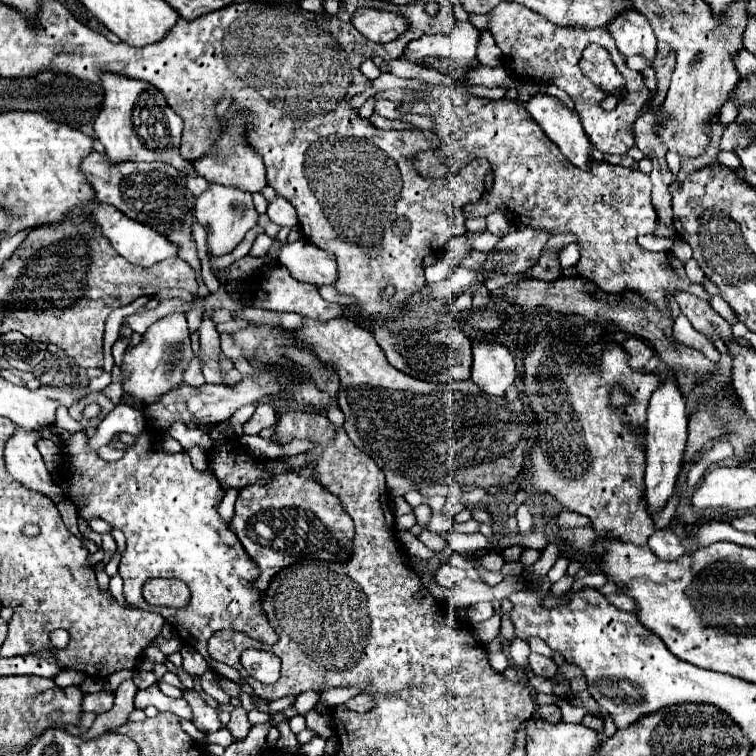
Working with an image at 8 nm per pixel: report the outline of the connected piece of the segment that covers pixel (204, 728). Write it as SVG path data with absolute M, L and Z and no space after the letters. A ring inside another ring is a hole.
M186 691L184 699L190 703L190 707L194 711L194 725L202 733L214 733L214 731L218 731L222 727L218 715L216 715L216 709L206 705L196 691Z

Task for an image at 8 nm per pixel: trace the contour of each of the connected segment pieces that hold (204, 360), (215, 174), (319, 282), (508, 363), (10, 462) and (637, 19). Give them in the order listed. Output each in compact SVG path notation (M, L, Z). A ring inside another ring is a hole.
M204 319L200 325L200 353L198 353L198 361L200 361L200 369L202 375L206 379L206 383L222 383L222 385L234 385L240 381L240 373L238 369L222 369L220 365L220 333L216 331L216 325L210 319Z
M240 113L236 119L232 119L226 133L218 141L218 145L212 149L212 153L196 159L194 167L202 177L210 179L212 183L238 187L238 189L248 191L248 193L258 193L258 191L262 191L262 187L266 187L266 169L264 169L264 163L262 163L260 155L256 155L246 145L246 139L244 139L244 133L242 133L246 129L246 125L248 125L246 123L246 113Z
M298 239L294 243L282 245L278 253L278 261L284 267L288 267L290 275L296 281L310 283L314 287L334 285L338 279L336 257L328 251L318 249L306 239Z
M482 339L474 343L472 381L488 395L504 397L516 379L516 363L508 347L498 339Z
M16 427L14 435L8 439L6 451L4 451L6 469L16 481L24 483L28 489L46 495L54 503L60 503L62 489L54 485L52 475L48 473L46 463L44 463L40 451L36 449L36 441L38 441L36 431Z
M632 11L632 15L620 15L616 23L612 23L610 35L616 39L618 49L630 57L630 55L644 55L648 59L656 57L656 37L648 23L648 19Z

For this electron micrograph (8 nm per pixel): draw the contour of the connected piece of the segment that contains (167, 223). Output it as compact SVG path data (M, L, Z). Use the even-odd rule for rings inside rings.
M94 151L84 159L82 171L102 203L114 205L134 221L140 221L164 235L178 247L178 257L200 273L200 259L196 255L196 241L192 237L196 197L190 191L186 193L186 177L178 169L168 163L110 163L104 155Z

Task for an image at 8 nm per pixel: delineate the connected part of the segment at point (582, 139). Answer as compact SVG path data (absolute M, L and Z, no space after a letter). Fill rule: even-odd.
M546 93L534 95L526 103L528 113L540 123L544 133L560 147L560 151L582 171L592 165L590 141L582 129L580 117L574 109L568 109L560 99Z

